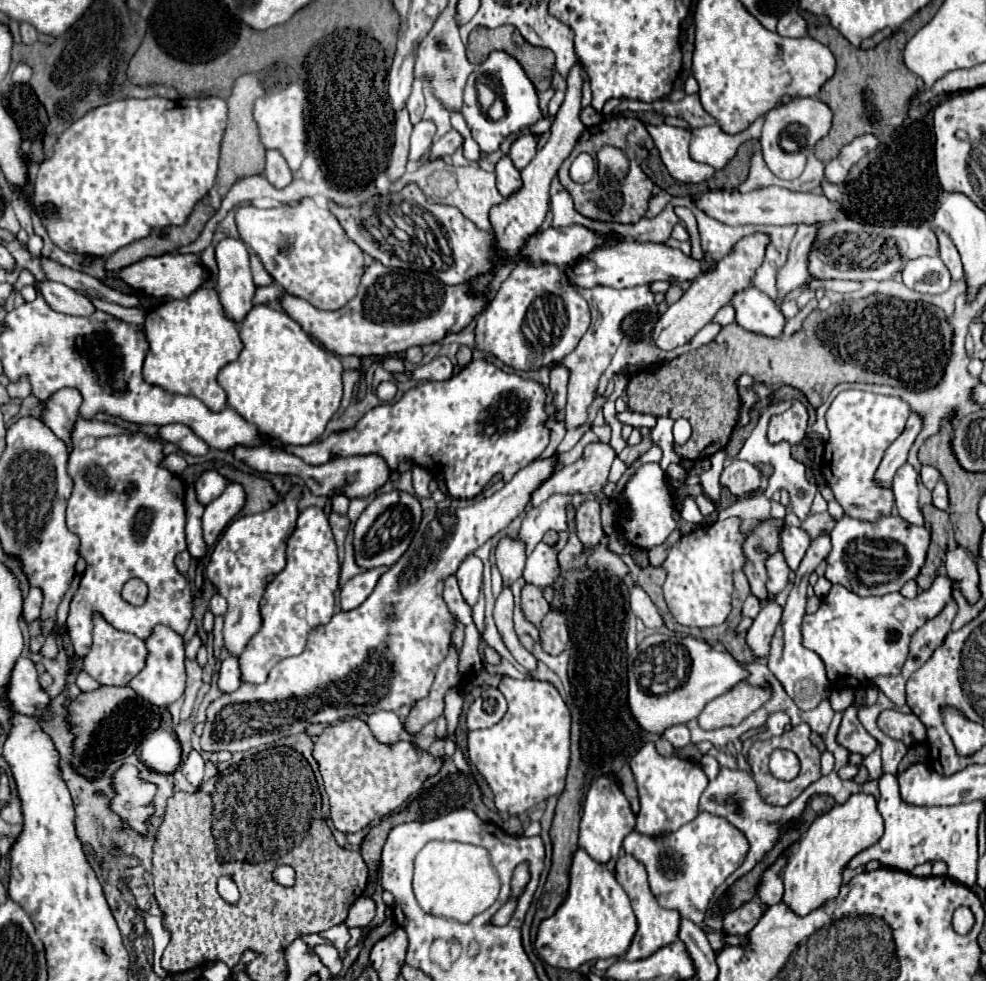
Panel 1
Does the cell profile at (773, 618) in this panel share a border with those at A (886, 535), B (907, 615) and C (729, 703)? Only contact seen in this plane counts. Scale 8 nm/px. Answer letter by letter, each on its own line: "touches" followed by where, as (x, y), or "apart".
A: apart
B: apart
C: apart

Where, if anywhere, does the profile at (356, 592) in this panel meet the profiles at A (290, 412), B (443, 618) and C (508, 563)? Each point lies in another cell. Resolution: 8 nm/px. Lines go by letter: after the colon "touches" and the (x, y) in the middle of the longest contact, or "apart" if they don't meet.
A: apart
B: touches (367, 596)
C: apart

